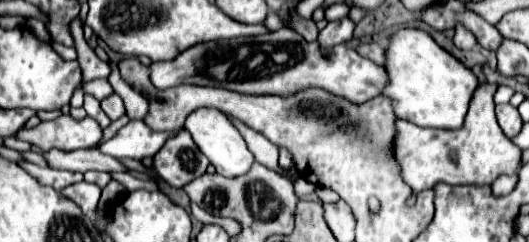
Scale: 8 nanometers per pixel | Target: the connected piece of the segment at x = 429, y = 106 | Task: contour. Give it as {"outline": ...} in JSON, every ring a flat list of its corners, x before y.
{"outline":[[400,29,386,49,386,71,390,85,384,95,394,99,394,109,400,119,406,119,418,127,434,129,458,129,466,119,466,111,474,89,480,81,464,67,456,57,444,51,426,31]]}

